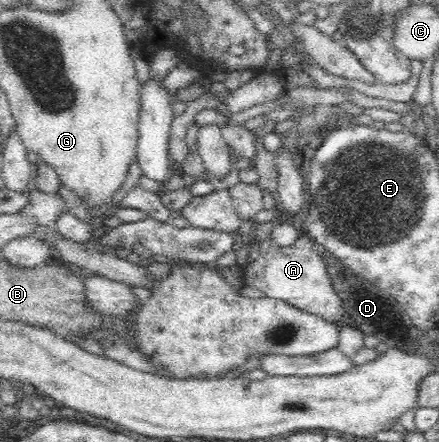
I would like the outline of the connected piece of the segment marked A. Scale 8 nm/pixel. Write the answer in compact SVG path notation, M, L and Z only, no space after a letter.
M306 236L298 237L295 243L287 247L280 247L271 239L265 239L259 241L258 257L245 265L243 284L260 290L266 298L283 300L294 308L336 323L344 316L344 305L331 283L329 266Z

